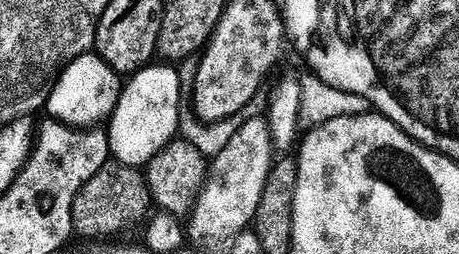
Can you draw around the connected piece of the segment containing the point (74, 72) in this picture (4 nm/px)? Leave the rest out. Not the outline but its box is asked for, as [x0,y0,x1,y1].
[46,52,123,129]

